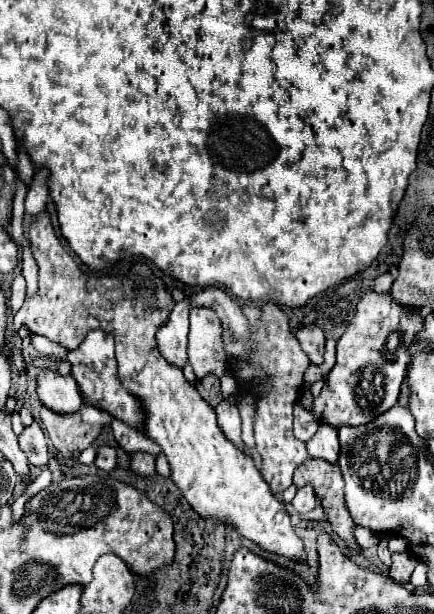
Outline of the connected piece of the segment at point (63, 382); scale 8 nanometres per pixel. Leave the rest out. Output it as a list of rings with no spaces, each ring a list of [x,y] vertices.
[[[40,369],[36,375],[36,393],[44,407],[56,413],[72,413],[82,407],[72,375],[60,375],[56,369]]]

